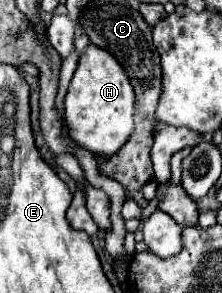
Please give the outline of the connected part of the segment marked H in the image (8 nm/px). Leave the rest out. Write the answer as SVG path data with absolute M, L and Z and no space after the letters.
M88 46L78 60L78 68L64 98L64 122L70 128L70 138L80 148L86 148L96 156L110 158L130 138L134 130L132 114L134 90L126 72L106 50Z

